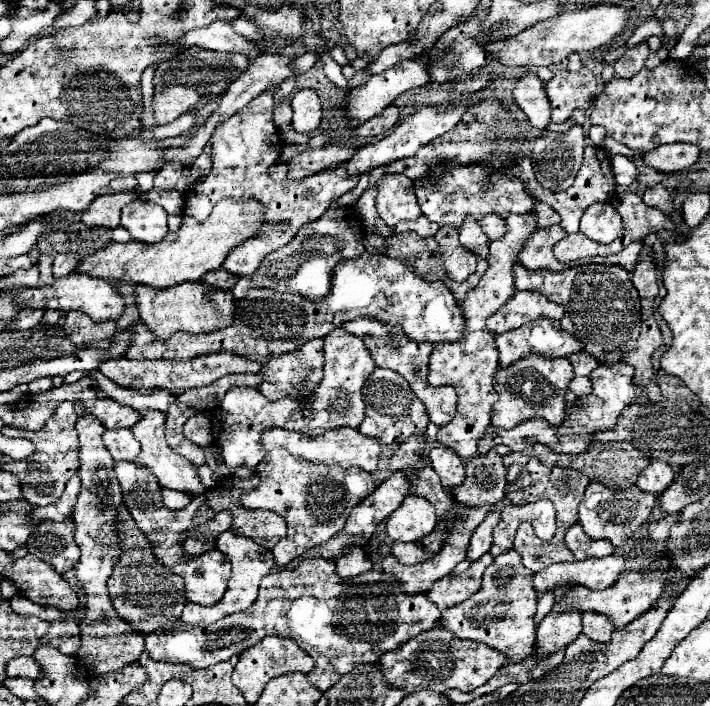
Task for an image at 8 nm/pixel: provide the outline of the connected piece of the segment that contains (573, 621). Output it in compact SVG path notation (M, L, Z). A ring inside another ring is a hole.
M552 610L548 616L544 616L544 620L536 630L536 638L538 638L536 654L546 656L560 648L566 648L580 632L582 632L580 610L568 610L568 612Z

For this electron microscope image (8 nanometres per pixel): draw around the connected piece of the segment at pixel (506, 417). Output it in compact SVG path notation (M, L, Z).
M524 356L524 360L518 360L512 364L512 368L500 368L496 372L496 392L500 398L492 408L492 426L514 428L532 418L542 418L552 426L560 426L566 420L568 412L564 396L568 392L572 376L574 370L568 358L544 360L542 356Z

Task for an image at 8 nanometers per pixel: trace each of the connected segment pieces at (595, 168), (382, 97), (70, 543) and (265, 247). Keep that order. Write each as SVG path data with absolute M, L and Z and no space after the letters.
M592 146L585 148L582 168L580 168L580 172L578 172L574 184L572 184L568 190L564 190L564 192L546 190L546 188L536 180L536 174L534 174L534 170L532 170L532 166L530 166L528 162L530 162L528 156L526 156L526 158L518 158L516 164L514 164L514 174L518 174L518 178L526 184L528 194L532 194L532 196L534 196L536 200L540 200L540 202L550 204L550 206L560 214L560 218L562 218L560 224L564 226L564 230L566 230L568 234L578 232L580 216L584 214L584 210L586 210L592 202L608 200L608 196L612 196L614 190L616 190L616 180L614 180L614 174L612 174L610 158L608 158L608 154L606 154L604 150L600 150L600 148L592 148Z
M424 56L424 58L414 58L414 60L406 60L406 62L398 64L396 68L390 68L390 70L386 70L386 72L382 72L382 74L372 76L366 84L352 88L350 100L348 100L348 118L352 120L352 126L358 126L358 124L366 122L368 118L380 114L380 112L382 112L386 106L390 106L390 104L394 102L394 98L398 98L402 92L428 84L426 66L428 66L428 56Z
M44 520L40 528L32 532L26 544L28 552L50 564L58 574L74 568L80 558L80 548L74 542L74 524L72 520L54 522Z
M268 86L268 90L264 90L260 96L252 98L242 110L238 110L236 114L232 114L230 118L222 120L216 126L216 130L210 138L212 172L202 182L196 182L186 192L184 214L194 216L196 220L208 218L214 204L220 202L222 198L256 198L268 206L266 222L276 222L282 226L282 228L262 226L258 236L254 236L252 240L234 248L234 252L224 260L222 268L226 268L228 272L232 272L236 276L256 272L256 268L260 266L260 260L264 260L264 256L268 252L288 244L302 224L318 220L326 212L326 208L330 206L332 200L350 192L360 180L360 176L348 174L346 162L342 162L334 168L320 170L320 172L316 172L308 178L302 178L302 180L274 182L270 178L268 170L280 158L280 154L284 150L284 142L280 140L278 128L272 122L272 106L274 106L272 94L274 94L274 90L276 90L276 86Z

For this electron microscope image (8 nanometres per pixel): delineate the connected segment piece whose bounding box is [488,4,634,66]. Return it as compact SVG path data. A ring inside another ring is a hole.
M598 4L592 8L582 8L576 12L562 12L554 18L542 20L508 40L496 40L488 44L490 52L496 52L496 60L506 66L550 66L556 64L572 52L596 50L612 42L630 22L634 8L624 8L618 4Z

